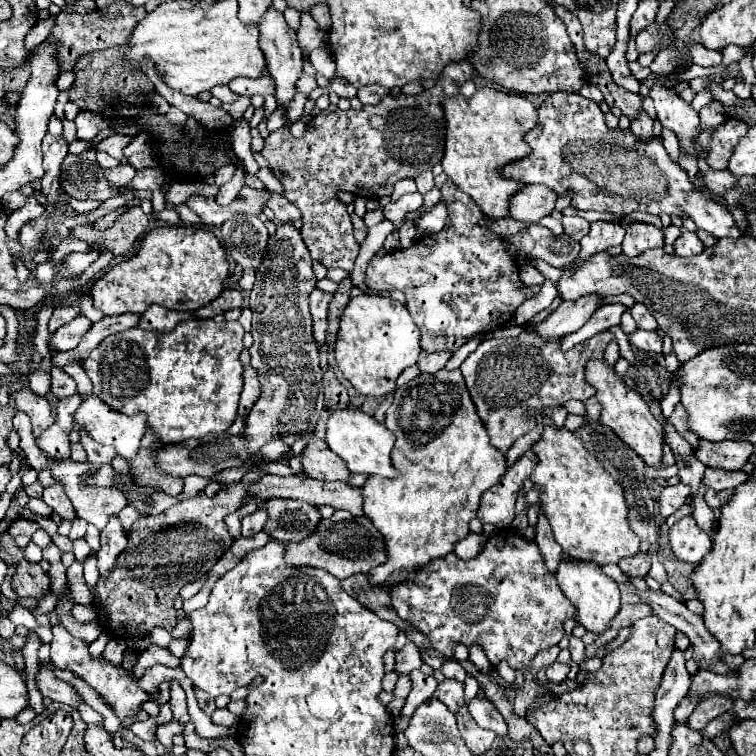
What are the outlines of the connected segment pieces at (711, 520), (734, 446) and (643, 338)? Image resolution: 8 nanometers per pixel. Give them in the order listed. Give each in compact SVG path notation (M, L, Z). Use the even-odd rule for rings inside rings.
M702 483L699 491L695 493L695 497L693 497L695 513L693 513L693 517L695 517L695 521L697 521L697 525L699 525L701 529L705 529L709 535L713 535L713 529L715 529L715 525L717 525L717 519L715 519L711 507L705 502L704 495L707 490L708 487Z
M699 439L697 459L707 467L717 467L725 471L739 471L751 457L753 445L743 441L723 441L711 443L707 439Z
M637 329L633 335L629 335L629 341L639 347L639 349L645 349L645 351L651 351L655 355L663 355L661 347L663 347L663 341L657 333L653 331L643 331L643 329Z

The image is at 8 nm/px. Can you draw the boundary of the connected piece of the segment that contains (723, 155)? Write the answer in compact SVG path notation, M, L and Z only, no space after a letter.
M727 117L723 125L713 129L713 137L705 155L705 161L713 167L713 169L725 169L727 167L727 159L731 157L731 151L735 147L735 143L739 141L741 135L747 133L747 123L735 117Z

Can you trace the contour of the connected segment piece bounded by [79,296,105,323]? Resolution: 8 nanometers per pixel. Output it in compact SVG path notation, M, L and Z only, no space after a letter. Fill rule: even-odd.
M79 296L79 303L82 310L82 314L91 320L93 323L100 321L105 317L104 313L95 309L92 304L92 300L90 296Z

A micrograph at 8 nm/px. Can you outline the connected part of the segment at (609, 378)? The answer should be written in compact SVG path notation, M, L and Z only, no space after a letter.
M591 361L587 363L587 381L597 389L597 399L603 405L603 411L599 415L599 423L603 427L609 427L627 447L631 447L647 467L661 467L663 459L663 427L661 423L651 415L649 405L641 399L639 393L629 389L625 381L615 373L613 367L609 367L605 361Z

